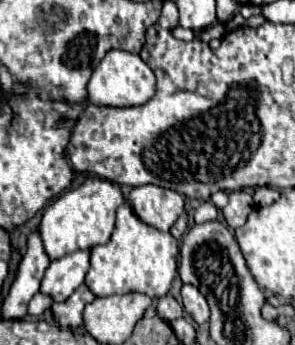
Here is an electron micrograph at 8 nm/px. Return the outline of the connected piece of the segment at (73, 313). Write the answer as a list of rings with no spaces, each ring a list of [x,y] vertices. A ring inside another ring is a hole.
[[[80,285],[64,303],[52,305],[52,315],[62,329],[74,329],[82,325],[82,309],[92,303],[94,295],[86,285]]]

